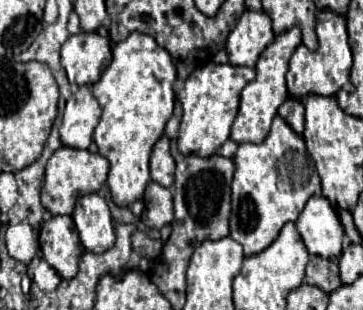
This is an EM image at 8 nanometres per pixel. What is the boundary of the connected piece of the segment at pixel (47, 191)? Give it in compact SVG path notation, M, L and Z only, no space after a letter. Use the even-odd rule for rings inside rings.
M61 147L47 161L45 183L41 189L41 203L51 215L63 215L63 213L71 215L77 197L83 197L87 193L97 193L107 181L107 173L109 173L109 163L99 153Z

